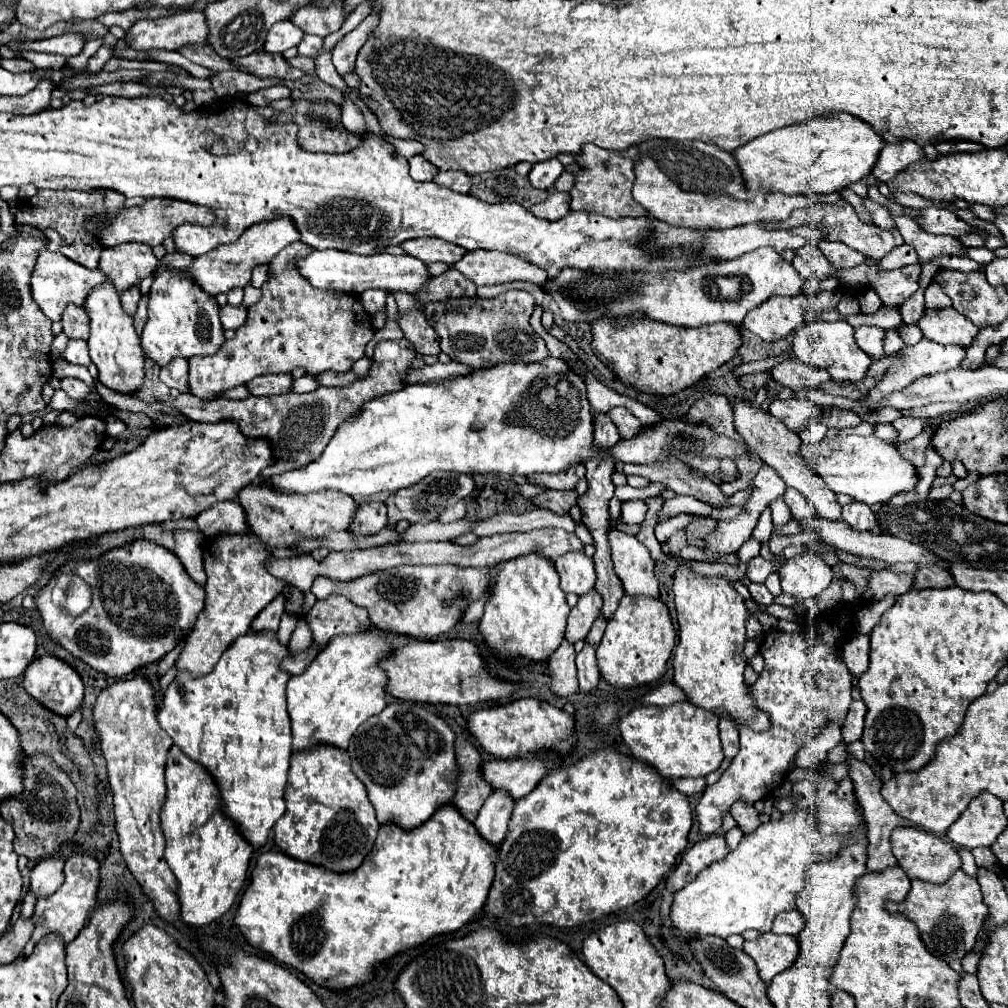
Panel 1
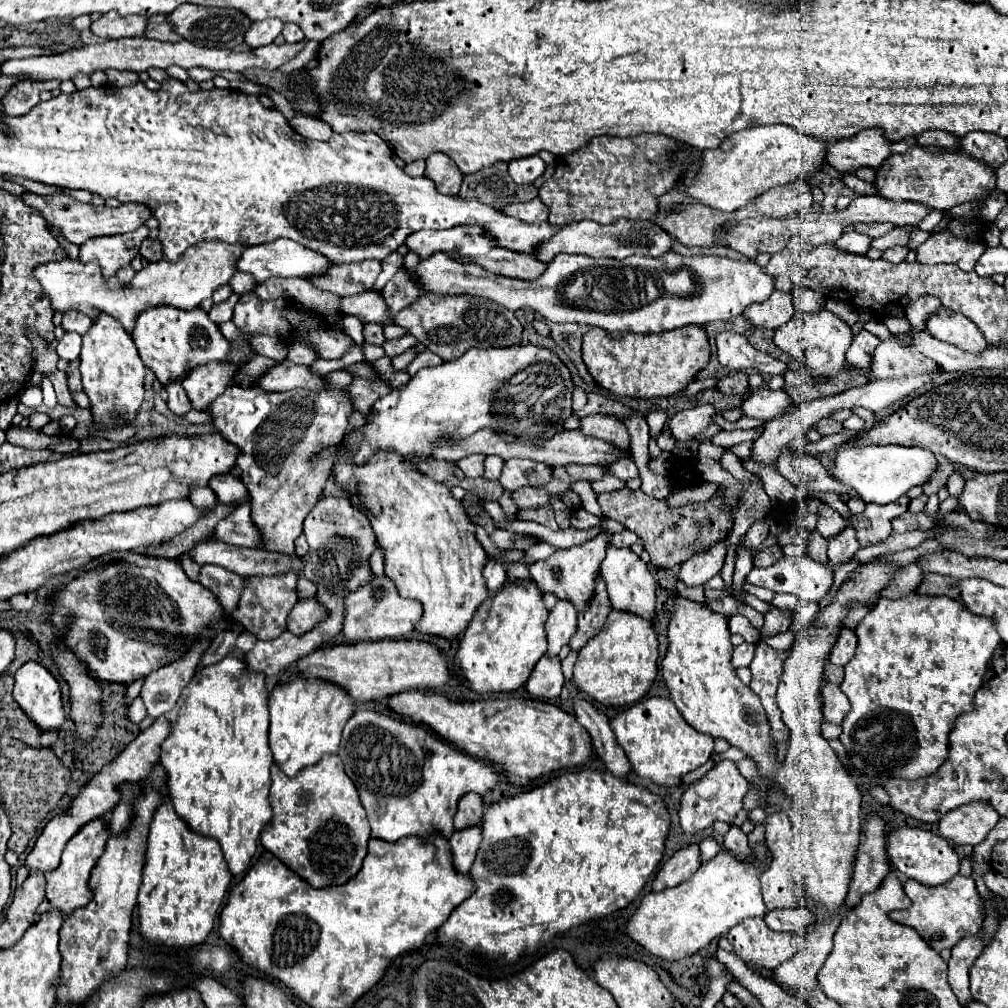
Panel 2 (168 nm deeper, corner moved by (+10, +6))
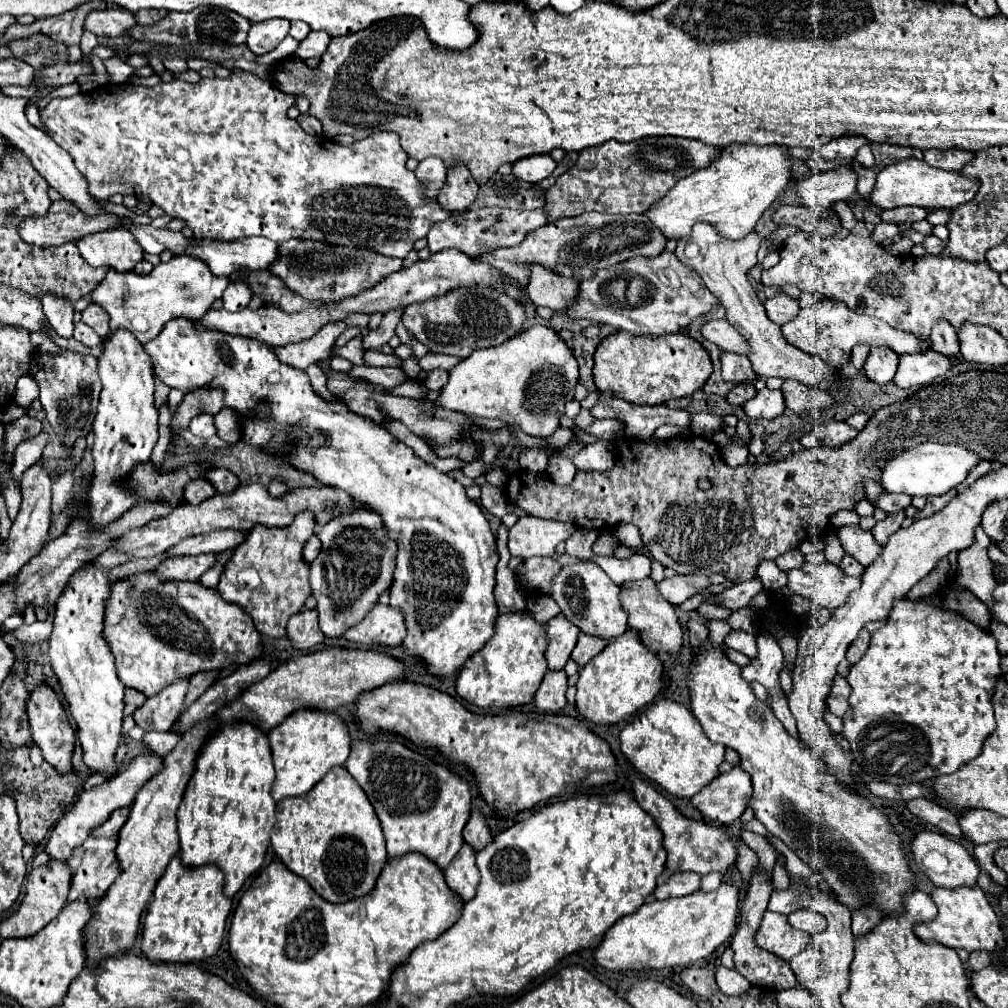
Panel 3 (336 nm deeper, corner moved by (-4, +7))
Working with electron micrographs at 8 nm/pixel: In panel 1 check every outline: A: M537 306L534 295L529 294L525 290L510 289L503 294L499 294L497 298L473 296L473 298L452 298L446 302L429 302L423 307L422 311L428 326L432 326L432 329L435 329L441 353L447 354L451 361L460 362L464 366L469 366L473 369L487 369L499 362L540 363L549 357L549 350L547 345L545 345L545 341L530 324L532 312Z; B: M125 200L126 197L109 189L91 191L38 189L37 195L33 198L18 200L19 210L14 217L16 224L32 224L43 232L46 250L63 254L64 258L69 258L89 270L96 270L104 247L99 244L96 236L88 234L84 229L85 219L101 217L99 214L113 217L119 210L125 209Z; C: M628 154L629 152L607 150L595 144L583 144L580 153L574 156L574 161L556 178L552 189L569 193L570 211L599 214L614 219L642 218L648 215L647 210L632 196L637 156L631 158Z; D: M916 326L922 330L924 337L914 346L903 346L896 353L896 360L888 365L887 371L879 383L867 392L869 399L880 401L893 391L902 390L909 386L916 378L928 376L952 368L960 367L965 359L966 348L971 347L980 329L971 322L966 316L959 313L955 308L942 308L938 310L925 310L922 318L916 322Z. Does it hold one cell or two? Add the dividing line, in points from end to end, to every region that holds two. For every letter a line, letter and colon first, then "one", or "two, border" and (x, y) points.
A: one
B: one
C: two, border (565, 169), (574, 179), (568, 192)
D: two, border (924, 337), (938, 343), (956, 344), (965, 348)

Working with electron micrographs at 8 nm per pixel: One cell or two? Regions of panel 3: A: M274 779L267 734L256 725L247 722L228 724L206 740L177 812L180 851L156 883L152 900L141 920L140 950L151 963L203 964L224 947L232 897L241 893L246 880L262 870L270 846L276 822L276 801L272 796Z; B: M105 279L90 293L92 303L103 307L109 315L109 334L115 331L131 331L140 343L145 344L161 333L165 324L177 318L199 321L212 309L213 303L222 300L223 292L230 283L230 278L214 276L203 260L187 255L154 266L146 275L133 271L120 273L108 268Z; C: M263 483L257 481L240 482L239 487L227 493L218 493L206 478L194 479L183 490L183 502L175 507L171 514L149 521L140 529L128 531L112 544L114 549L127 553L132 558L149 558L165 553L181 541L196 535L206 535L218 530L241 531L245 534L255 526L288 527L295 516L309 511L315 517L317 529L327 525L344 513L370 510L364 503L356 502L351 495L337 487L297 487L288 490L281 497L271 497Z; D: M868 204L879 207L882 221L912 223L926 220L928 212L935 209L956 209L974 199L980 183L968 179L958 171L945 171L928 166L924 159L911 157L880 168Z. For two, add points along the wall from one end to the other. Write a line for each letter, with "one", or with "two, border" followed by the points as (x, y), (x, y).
A: two, border (178, 854), (180, 861), (185, 866), (213, 864), (223, 876), (223, 893), (231, 898)
B: one
C: two, border (216, 492), (197, 503), (183, 502)
D: two, border (882, 210), (896, 206), (911, 205), (920, 206), (928, 211)

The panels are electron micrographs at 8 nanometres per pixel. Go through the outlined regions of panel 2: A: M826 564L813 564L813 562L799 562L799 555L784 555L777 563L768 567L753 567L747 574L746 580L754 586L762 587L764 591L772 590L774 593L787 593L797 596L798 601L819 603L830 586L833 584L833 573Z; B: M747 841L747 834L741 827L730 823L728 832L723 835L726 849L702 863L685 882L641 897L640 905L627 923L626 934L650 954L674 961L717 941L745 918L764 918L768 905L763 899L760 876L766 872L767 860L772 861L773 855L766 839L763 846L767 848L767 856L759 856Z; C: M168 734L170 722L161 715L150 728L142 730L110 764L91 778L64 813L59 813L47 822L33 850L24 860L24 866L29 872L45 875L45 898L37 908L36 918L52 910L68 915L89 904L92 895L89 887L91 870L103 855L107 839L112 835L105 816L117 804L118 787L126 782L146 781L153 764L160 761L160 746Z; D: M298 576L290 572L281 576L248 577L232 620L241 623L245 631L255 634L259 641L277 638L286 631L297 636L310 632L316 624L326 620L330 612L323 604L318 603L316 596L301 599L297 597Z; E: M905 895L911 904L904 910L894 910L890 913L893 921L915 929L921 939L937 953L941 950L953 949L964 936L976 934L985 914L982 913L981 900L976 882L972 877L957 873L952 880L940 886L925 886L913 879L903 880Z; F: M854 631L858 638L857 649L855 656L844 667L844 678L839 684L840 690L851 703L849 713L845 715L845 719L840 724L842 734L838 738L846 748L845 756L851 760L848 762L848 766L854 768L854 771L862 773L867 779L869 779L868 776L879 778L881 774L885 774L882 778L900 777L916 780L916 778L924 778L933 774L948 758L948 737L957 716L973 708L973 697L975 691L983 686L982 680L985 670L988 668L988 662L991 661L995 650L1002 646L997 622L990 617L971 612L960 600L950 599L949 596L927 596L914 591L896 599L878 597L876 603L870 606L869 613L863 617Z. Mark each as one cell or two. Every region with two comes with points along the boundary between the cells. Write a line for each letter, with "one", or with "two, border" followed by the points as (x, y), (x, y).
A: one
B: two, border (750, 848), (750, 852), (746, 856), (738, 856), (726, 850)
C: two, border (104, 817), (95, 817), (88, 821), (66, 843), (62, 849), (57, 867), (45, 875)
D: two, border (300, 599), (288, 612), (286, 617), (287, 630)
E: one
F: one

